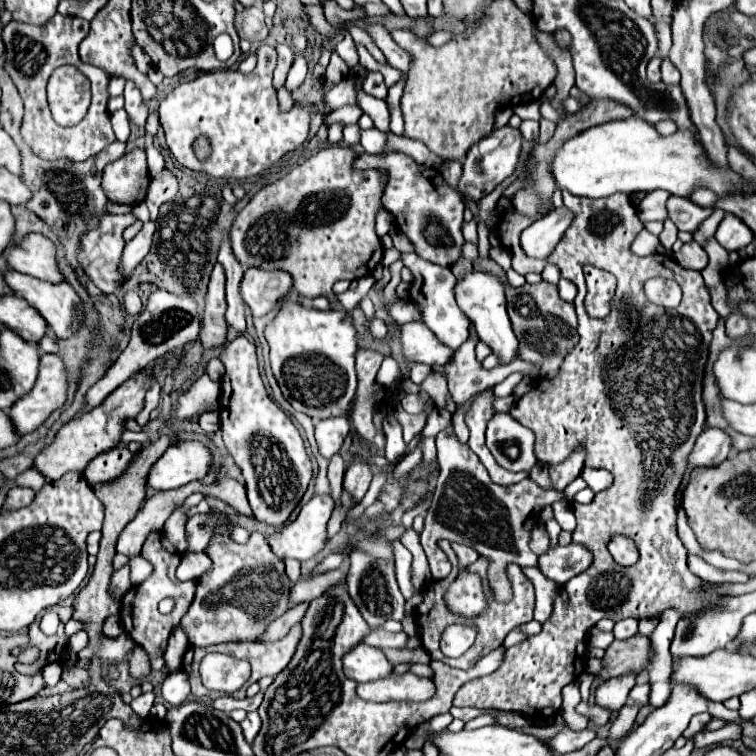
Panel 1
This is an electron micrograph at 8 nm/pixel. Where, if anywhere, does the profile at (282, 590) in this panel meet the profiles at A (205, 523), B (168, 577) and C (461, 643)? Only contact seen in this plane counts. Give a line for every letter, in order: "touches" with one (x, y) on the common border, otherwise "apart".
A: touches (212, 536)
B: touches (190, 604)
C: apart

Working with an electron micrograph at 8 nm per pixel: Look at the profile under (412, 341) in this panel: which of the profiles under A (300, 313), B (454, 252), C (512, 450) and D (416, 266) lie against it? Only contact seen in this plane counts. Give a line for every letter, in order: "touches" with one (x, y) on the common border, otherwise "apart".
A: apart
B: apart
C: apart
D: touches (435, 335)

